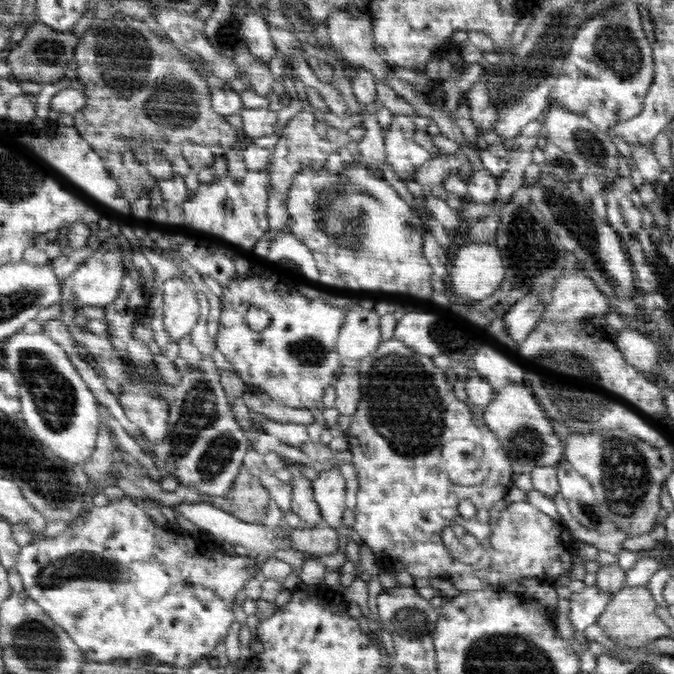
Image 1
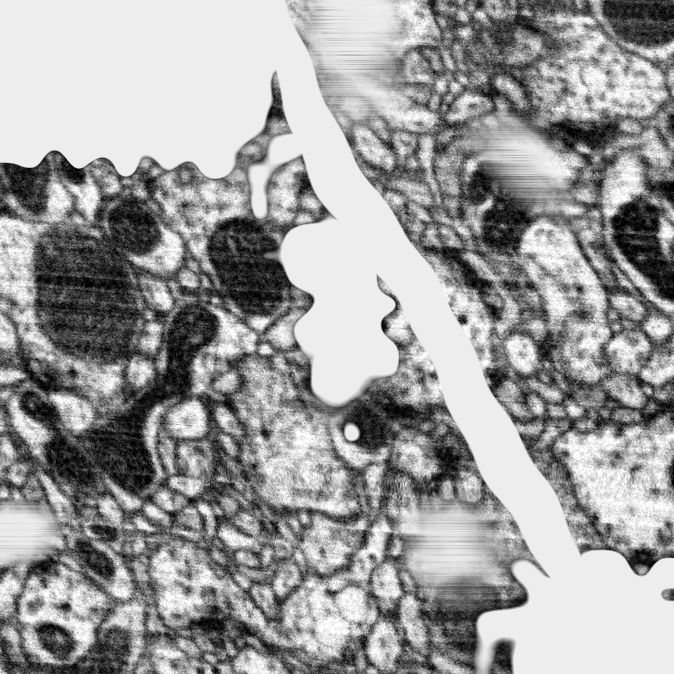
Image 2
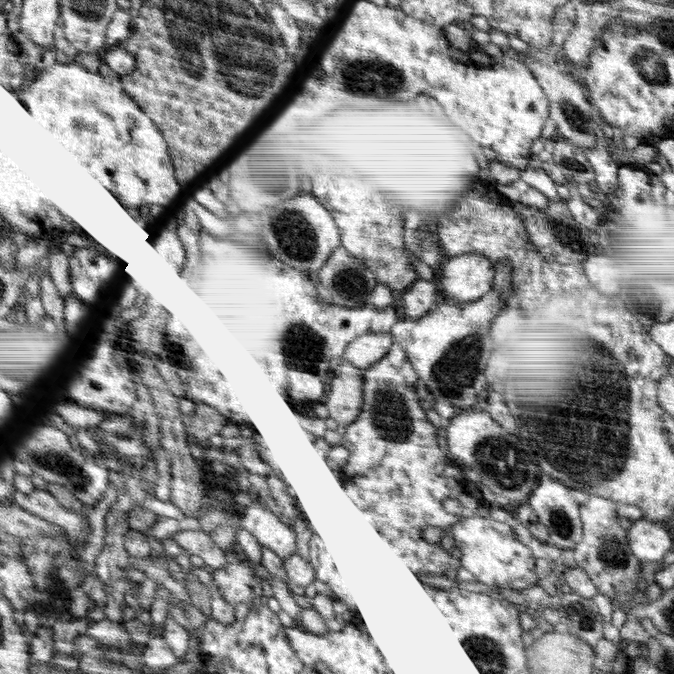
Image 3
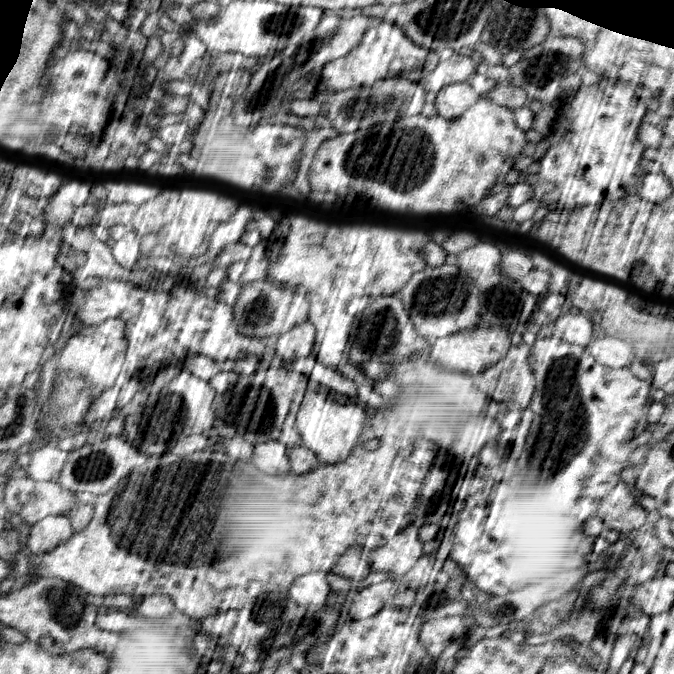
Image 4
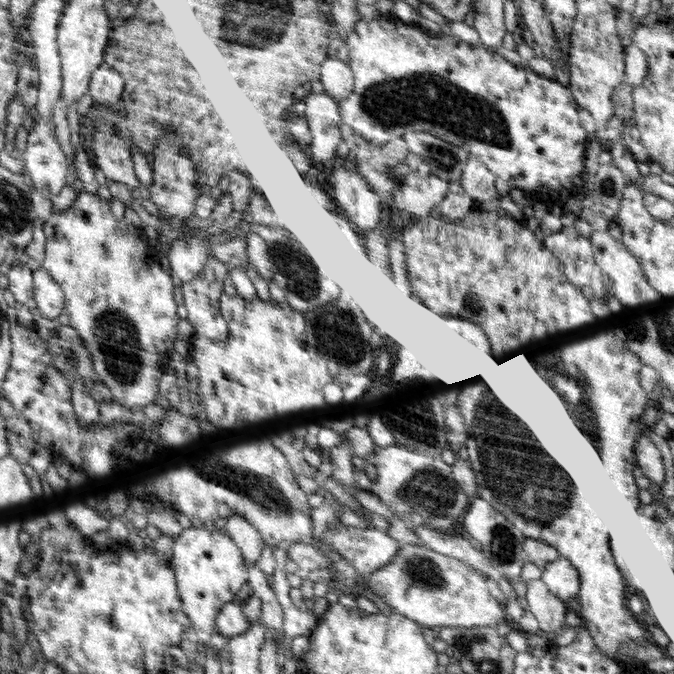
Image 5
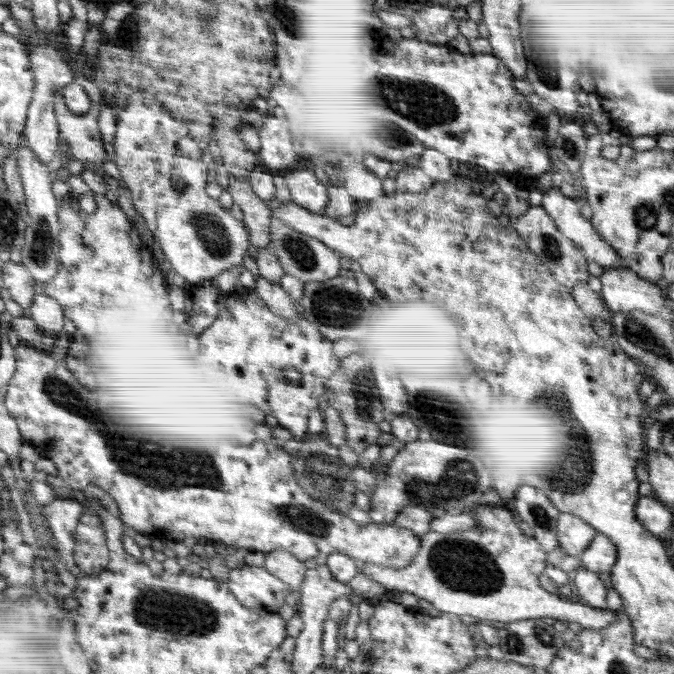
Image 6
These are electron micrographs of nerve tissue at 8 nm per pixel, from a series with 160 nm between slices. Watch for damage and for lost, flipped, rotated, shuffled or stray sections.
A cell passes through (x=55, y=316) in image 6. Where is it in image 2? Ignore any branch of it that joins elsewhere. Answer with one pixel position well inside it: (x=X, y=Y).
(x=624, y=352)

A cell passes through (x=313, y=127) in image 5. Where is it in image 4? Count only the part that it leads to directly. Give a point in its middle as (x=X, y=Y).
(x=577, y=329)

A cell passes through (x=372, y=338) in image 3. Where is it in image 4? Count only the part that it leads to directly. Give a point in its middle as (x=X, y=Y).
(x=299, y=342)

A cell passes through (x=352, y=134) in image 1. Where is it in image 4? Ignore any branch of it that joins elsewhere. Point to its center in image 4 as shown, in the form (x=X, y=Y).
(x=512, y=380)

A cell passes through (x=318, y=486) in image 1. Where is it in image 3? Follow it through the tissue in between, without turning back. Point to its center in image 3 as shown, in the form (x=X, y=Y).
(x=259, y=520)

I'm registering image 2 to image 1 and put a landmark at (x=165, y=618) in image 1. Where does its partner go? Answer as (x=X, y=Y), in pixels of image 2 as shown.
(x=519, y=44)

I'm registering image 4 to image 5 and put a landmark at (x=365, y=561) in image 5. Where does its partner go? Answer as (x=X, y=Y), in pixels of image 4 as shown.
(x=108, y=327)

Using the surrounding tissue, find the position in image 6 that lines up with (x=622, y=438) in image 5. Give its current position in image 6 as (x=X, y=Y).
(x=633, y=440)

